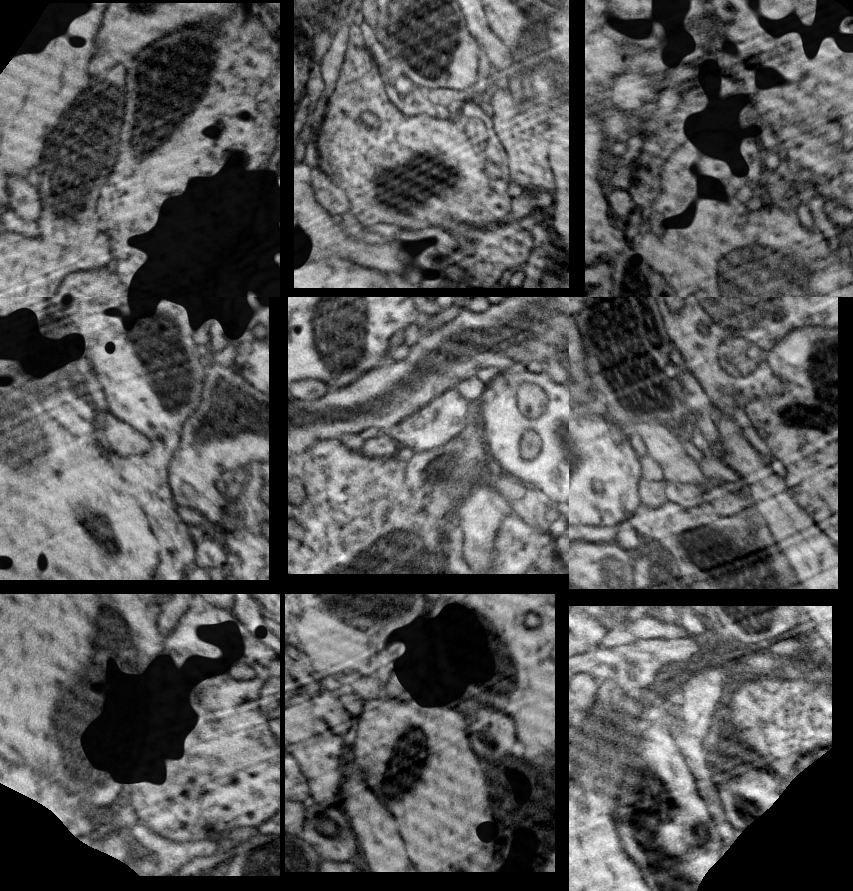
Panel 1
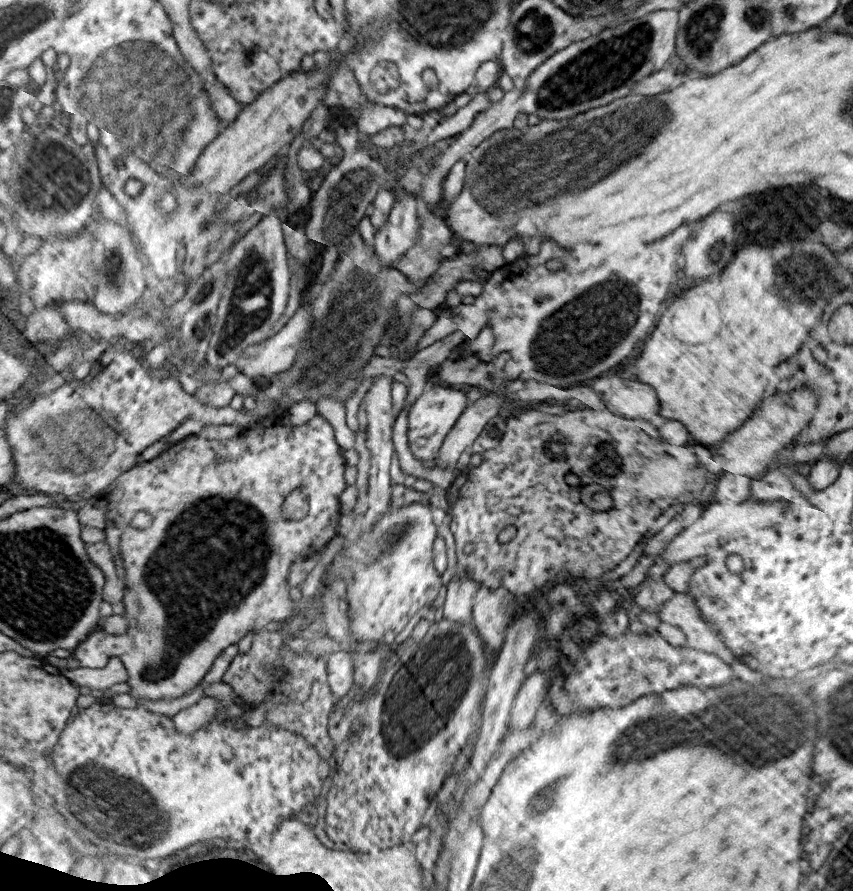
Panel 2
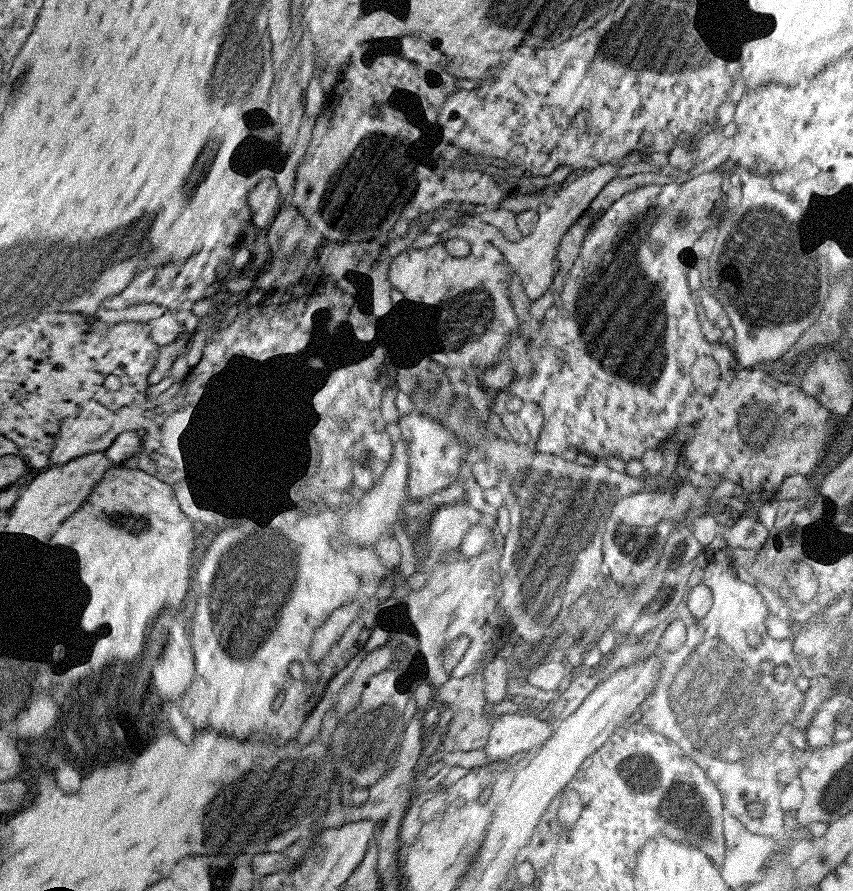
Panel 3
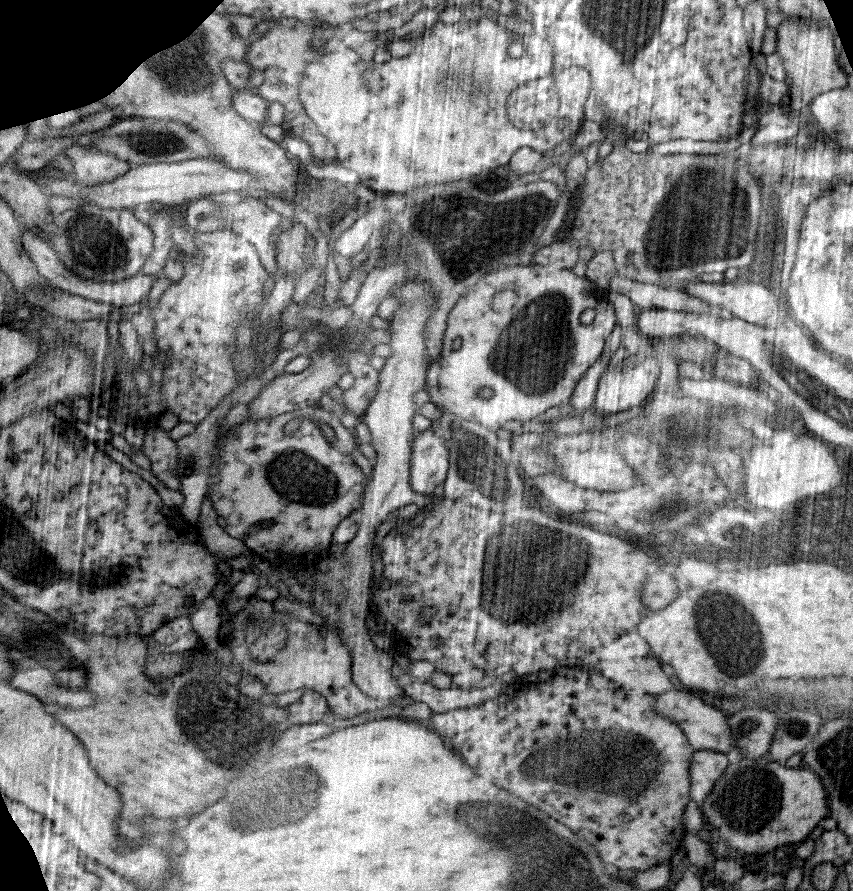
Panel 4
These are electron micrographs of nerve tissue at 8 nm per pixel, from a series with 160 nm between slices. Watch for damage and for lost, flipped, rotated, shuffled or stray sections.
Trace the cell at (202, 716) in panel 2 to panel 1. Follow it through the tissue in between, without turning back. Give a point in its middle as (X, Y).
(326, 240)

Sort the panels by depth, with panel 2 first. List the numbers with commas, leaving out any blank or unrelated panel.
2, 3, 1, 4

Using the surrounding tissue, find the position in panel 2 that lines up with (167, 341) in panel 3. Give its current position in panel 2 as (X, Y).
(663, 592)

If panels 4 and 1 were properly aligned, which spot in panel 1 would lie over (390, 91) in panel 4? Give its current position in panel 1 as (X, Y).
(715, 227)

